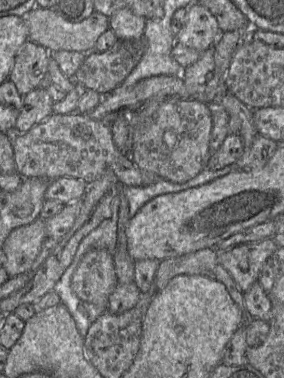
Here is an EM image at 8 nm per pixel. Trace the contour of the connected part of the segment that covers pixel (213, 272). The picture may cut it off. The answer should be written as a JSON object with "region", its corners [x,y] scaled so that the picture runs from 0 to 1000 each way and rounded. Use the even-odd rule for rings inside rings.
{"region":[[[718,656],[673,672],[560,690],[546,728],[546,772],[581,762],[627,728],[711,728],[782,749],[852,823],[859,844],[873,844],[859,812],[859,772],[771,693],[761,656]]]}

